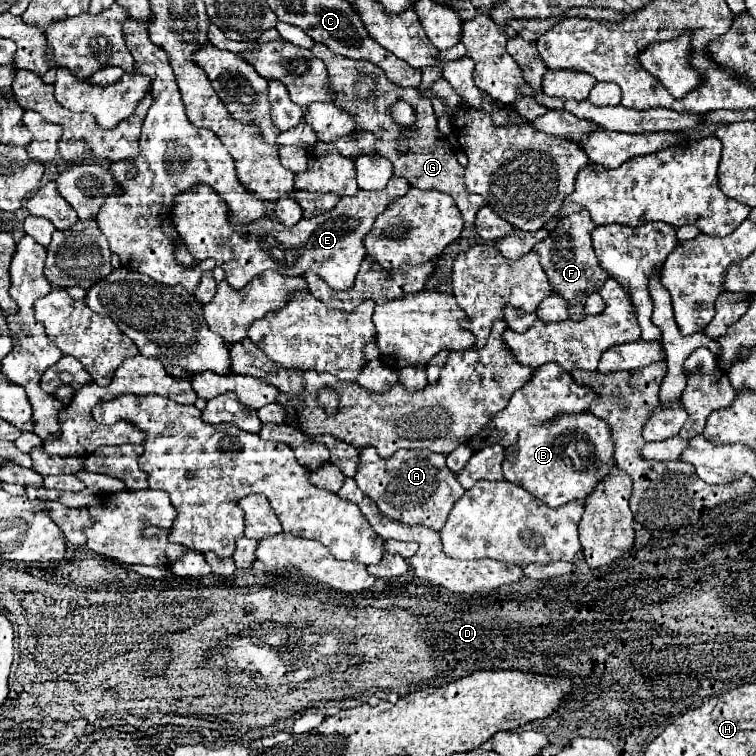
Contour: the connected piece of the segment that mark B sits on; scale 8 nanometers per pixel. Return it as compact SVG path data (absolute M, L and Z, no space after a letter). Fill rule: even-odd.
M591 412L561 414L553 422L519 432L519 440L511 448L505 448L503 474L547 506L559 508L571 500L585 500L595 490L595 484L611 474L611 468L615 468L613 452L613 436L605 420Z

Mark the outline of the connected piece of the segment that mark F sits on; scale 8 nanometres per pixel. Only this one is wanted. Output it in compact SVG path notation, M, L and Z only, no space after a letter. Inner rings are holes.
M581 210L573 216L559 218L555 228L547 234L545 240L535 244L533 252L539 254L541 266L557 294L567 298L571 302L571 320L581 320L583 318L583 304L579 298L583 294L593 294L609 276L599 268L599 262L595 258L595 252L591 248L591 232L597 228L597 224L587 216L587 210Z

